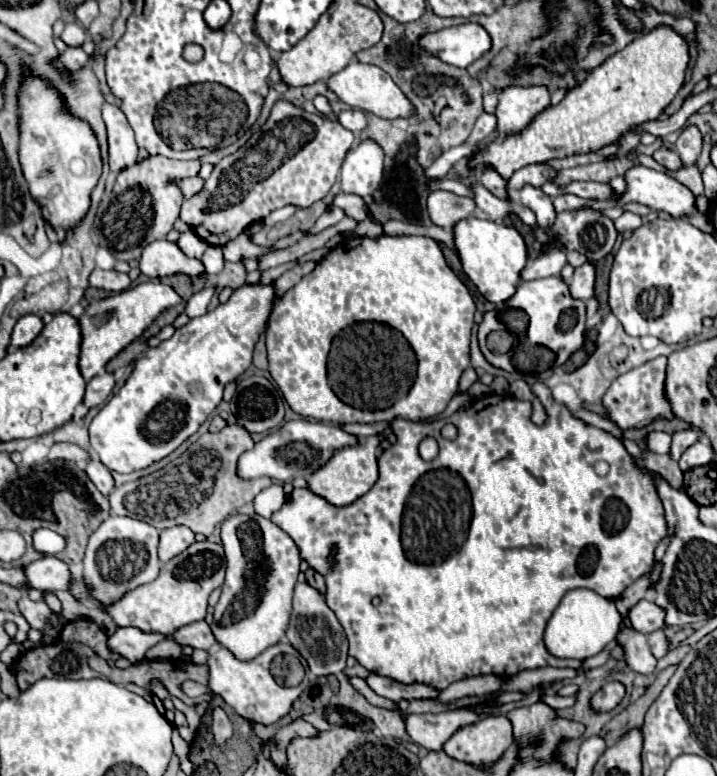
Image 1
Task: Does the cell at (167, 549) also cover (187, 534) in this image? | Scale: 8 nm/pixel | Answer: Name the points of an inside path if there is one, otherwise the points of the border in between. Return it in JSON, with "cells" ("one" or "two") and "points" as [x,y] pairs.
{"cells":"one","points":[[178,537]]}

